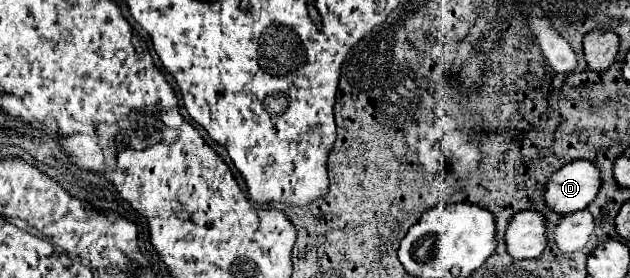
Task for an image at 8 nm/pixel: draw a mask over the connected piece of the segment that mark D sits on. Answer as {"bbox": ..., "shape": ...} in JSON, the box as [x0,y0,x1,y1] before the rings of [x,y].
{"bbox":[545,160,601,214],"shape":[[[575,160],[547,178],[545,206],[557,214],[585,210],[601,186],[599,170],[587,160]]]}

